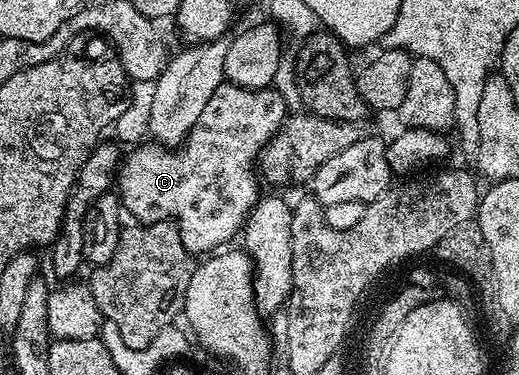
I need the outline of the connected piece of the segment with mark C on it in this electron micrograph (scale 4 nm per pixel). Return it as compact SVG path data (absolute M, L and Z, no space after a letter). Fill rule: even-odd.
M231 82L220 84L202 110L198 125L188 133L179 147L169 150L161 143L144 142L133 147L129 156L127 153L123 157L114 179L114 188L123 211L127 215L129 212L133 221L147 225L154 216L152 208L146 208L144 204L248 204L253 208L262 196L258 183L260 151L272 141L289 115L282 94L275 87L243 88Z

